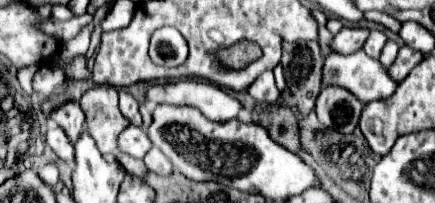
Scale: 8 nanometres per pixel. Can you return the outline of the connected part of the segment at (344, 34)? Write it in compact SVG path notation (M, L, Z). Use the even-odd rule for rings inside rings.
M344 26L332 40L332 48L334 52L338 54L352 54L356 50L360 50L368 38L370 30L366 28L350 28L350 26Z

